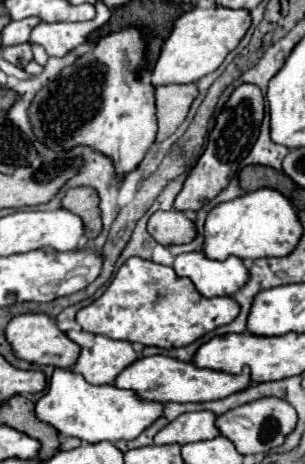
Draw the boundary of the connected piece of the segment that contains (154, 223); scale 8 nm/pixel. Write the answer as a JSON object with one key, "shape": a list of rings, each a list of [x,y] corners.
{"shape":[[[169,210],[169,212],[155,212],[147,224],[149,234],[161,244],[187,244],[197,236],[195,222],[191,222],[183,212]]]}

